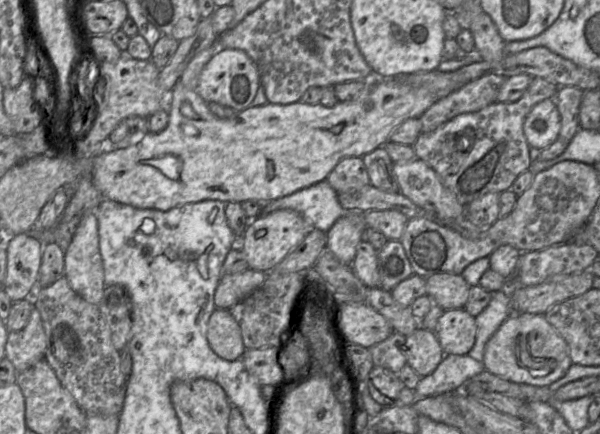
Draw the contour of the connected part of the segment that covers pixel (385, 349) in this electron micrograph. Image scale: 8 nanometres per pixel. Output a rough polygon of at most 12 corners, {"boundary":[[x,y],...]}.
{"boundary":[[393,332],[369,348],[374,366],[398,374],[406,336]]}

